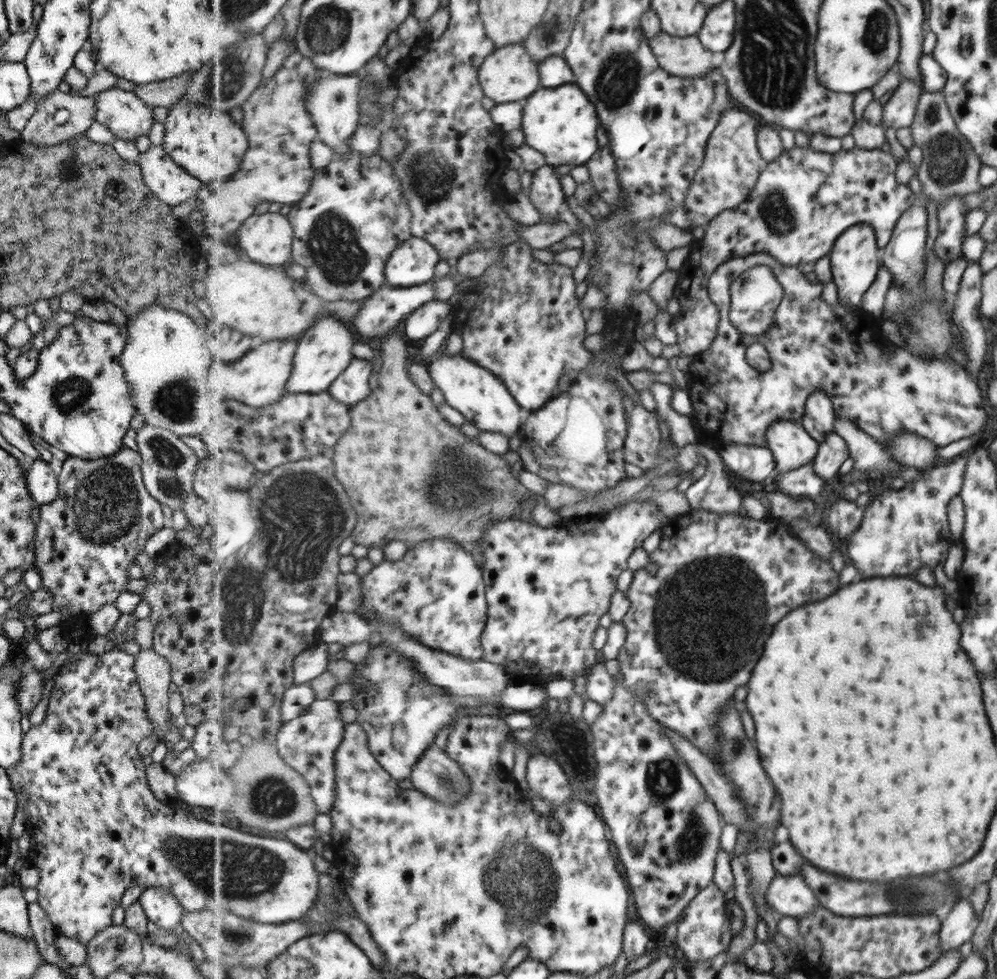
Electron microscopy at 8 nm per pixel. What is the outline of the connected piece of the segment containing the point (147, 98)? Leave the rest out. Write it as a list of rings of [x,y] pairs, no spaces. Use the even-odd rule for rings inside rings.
[[[188,70],[165,80],[135,85],[132,91],[148,107],[164,106],[169,108],[178,102],[193,75],[194,71]]]

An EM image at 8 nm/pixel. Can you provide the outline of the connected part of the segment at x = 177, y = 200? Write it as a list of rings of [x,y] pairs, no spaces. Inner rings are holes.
[[[149,145],[145,152],[138,153],[137,163],[140,166],[143,184],[163,204],[173,204],[173,206],[177,204],[179,208],[187,208],[202,185],[200,180],[177,166],[177,163],[171,160],[168,154],[165,154],[162,145]]]

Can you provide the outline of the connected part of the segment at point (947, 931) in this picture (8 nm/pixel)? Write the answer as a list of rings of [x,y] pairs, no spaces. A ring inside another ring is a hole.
[[[967,899],[955,901],[949,913],[941,920],[940,955],[958,949],[969,941],[979,921],[980,917],[975,915]]]

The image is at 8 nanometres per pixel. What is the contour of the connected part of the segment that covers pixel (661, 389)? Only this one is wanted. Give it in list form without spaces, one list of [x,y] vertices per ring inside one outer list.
[[[654,382],[651,386],[652,395],[656,402],[655,411],[666,430],[667,442],[677,447],[689,446],[698,442],[698,434],[693,418],[690,415],[679,414],[673,408],[673,390],[667,384]]]

